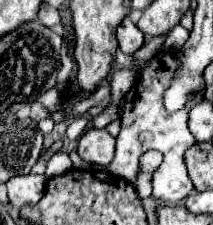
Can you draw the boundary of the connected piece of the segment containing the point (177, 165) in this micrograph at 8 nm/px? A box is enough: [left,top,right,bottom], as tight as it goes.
[91,101,196,205]

